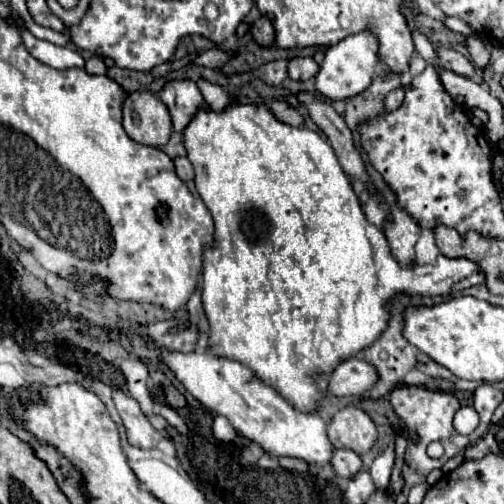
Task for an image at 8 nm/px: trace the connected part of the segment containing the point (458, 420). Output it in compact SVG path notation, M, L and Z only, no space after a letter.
M461 407L455 414L453 425L462 435L471 434L479 425L479 415L473 407Z

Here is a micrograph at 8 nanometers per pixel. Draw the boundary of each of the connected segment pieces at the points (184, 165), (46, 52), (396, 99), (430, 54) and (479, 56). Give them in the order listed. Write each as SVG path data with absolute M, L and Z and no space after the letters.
M177 157L175 159L175 169L177 169L177 175L183 179L183 181L189 181L195 177L195 171L193 171L193 165L187 157Z
M27 29L21 31L21 37L23 37L23 43L27 47L27 51L39 59L41 63L53 67L53 69L69 69L69 67L85 67L85 61L83 57L69 49L69 47L59 47L59 45L53 45L49 41L43 41L43 39L37 39L35 35L31 35Z
M397 87L397 89L389 91L389 95L387 95L387 97L385 97L385 101L383 101L385 111L395 111L395 109L399 109L399 105L403 103L403 95L405 95L405 91L403 91L401 87Z
M414 30L412 32L412 37L418 53L438 72L440 67L435 61L435 51L432 47L431 42L418 30Z
M471 35L467 37L467 49L471 53L471 57L475 59L475 65L479 69L485 69L489 65L489 55L491 55L491 43L487 43L483 37L479 35Z

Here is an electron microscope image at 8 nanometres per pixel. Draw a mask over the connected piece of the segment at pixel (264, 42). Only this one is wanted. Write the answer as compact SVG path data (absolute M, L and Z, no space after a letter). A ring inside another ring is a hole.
M261 17L259 21L255 21L251 33L253 33L253 39L255 39L261 47L271 47L273 41L275 41L275 27L273 27L271 21L265 19L265 17Z

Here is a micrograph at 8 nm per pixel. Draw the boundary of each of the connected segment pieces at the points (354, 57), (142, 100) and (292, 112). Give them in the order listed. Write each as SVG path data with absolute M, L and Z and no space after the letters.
M367 31L349 35L347 39L327 49L325 61L321 63L319 73L315 75L315 91L329 101L347 101L347 97L355 97L371 85L377 63L377 39Z
M135 91L123 105L123 127L133 141L161 147L169 141L171 117L159 97L149 91Z
M273 101L269 105L269 109L271 109L271 113L275 113L275 117L279 121L283 121L291 127L303 127L303 115L295 107L291 107L287 101Z

